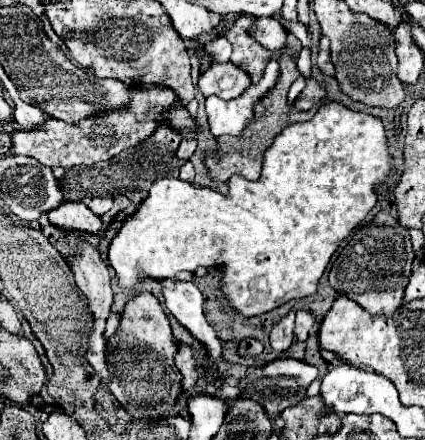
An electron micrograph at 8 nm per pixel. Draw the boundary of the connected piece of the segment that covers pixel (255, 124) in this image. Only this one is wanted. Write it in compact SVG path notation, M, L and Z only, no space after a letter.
M284 49L284 55L280 57L280 81L276 83L276 87L272 91L268 91L254 107L254 121L244 129L244 133L236 139L236 137L230 137L230 135L222 135L218 137L218 155L208 155L206 157L206 167L208 167L208 173L214 181L226 181L228 175L242 175L250 181L258 179L258 175L262 173L262 159L264 159L264 153L266 149L274 143L276 135L292 125L292 123L302 123L302 121L308 121L312 119L312 115L317 112L324 100L317 102L310 111L298 111L294 109L290 103L288 103L288 89L290 85L294 83L294 79L298 77L298 69L296 69L296 63L292 61L292 53L288 49Z

